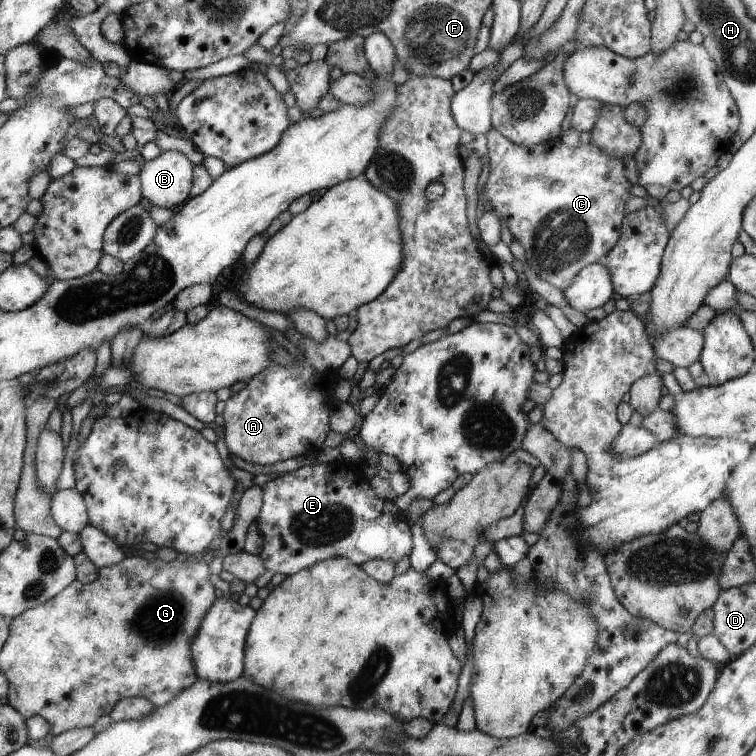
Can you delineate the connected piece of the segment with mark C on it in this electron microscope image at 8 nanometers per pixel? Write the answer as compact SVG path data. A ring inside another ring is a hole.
M494 127L485 136L490 158L490 171L485 185L487 198L498 216L507 222L513 238L523 246L526 260L537 275L552 286L566 290L578 276L579 270L606 257L618 242L623 218L626 217L625 204L631 195L630 186L639 182L639 167L635 157L615 159L591 142L579 142L576 147L569 147L561 139L523 147L513 143Z

